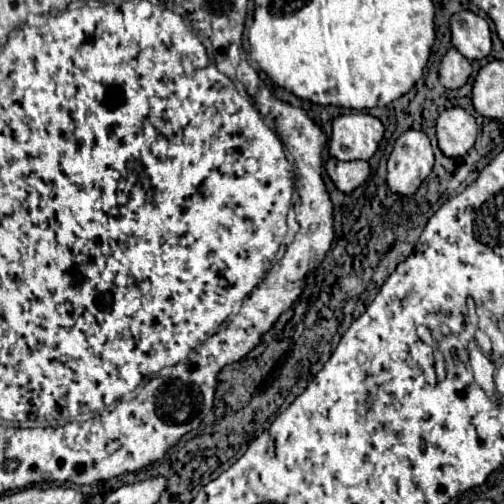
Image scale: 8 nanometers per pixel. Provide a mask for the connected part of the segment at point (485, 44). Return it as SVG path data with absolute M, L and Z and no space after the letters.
M460 11L450 19L452 45L468 59L478 61L490 55L492 39L486 19L472 11Z

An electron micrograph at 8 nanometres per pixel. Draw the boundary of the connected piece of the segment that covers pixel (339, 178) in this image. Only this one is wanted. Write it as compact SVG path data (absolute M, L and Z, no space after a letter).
M330 157L326 163L326 173L340 191L350 193L366 181L370 175L370 165L368 161L338 161Z

